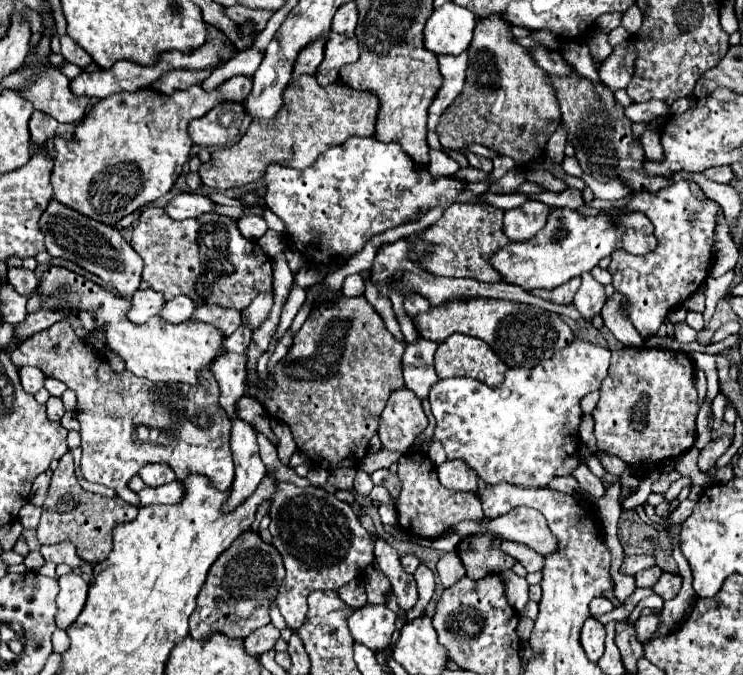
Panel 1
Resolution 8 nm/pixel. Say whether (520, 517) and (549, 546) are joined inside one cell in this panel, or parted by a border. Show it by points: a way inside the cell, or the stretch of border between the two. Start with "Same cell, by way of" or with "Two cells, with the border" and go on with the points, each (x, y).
Same cell, by way of (531, 521)

